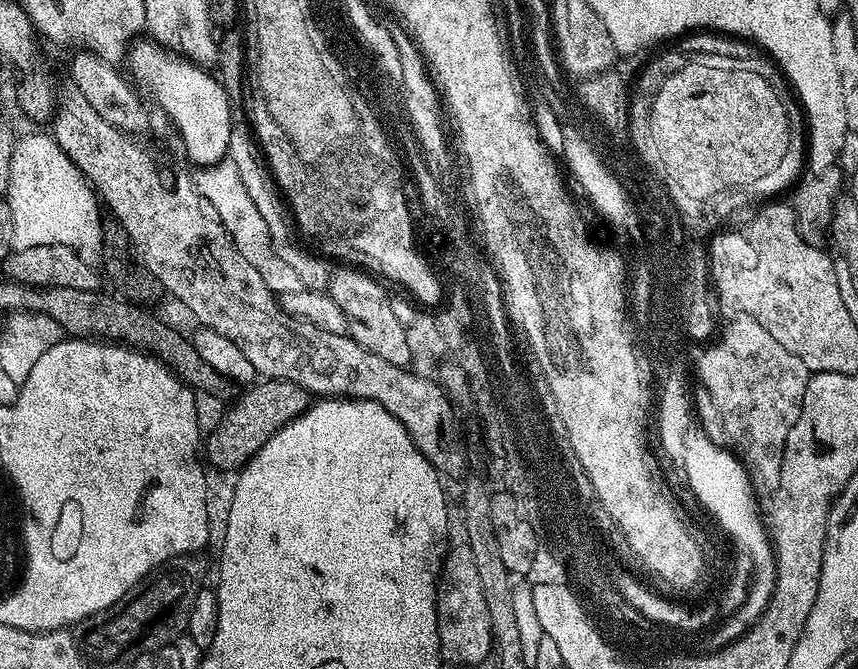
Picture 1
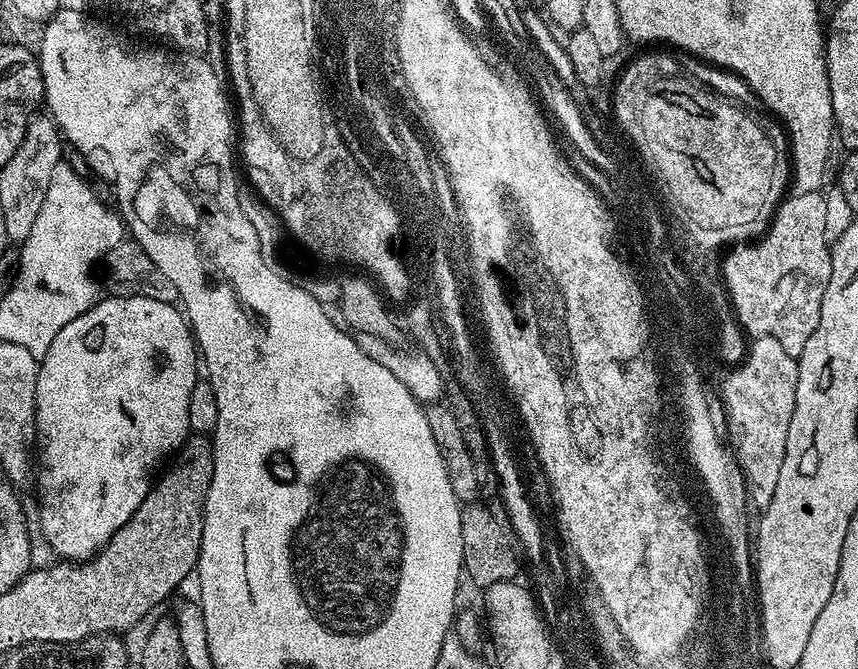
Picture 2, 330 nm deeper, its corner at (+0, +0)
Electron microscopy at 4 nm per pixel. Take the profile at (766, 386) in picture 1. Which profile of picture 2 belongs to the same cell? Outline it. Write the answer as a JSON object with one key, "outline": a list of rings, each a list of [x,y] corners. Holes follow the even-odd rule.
{"outline":[[[761,336],[751,341],[742,362],[731,369],[724,380],[724,412],[728,415],[728,436],[732,439],[731,451],[744,476],[744,493],[747,503],[762,510],[774,499],[778,474],[782,471],[782,458],[786,458],[786,434],[790,430],[790,418],[794,418],[794,402],[798,390],[797,357],[786,354],[774,338]]]}

